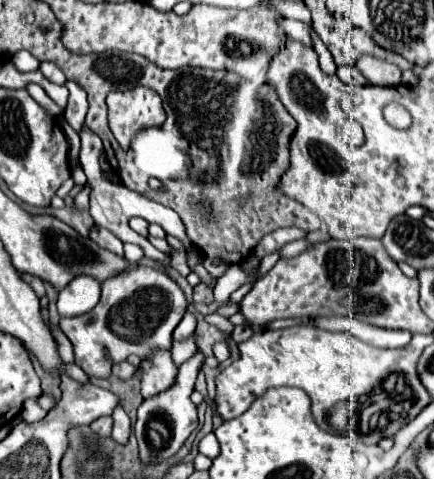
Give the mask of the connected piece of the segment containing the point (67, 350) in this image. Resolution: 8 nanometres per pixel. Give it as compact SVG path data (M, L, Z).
M51 324L51 332L53 332L53 336L57 338L57 342L59 342L59 352L61 352L61 356L63 356L63 360L65 362L73 362L73 346L71 346L71 342L67 340L67 336L61 332L60 328Z

